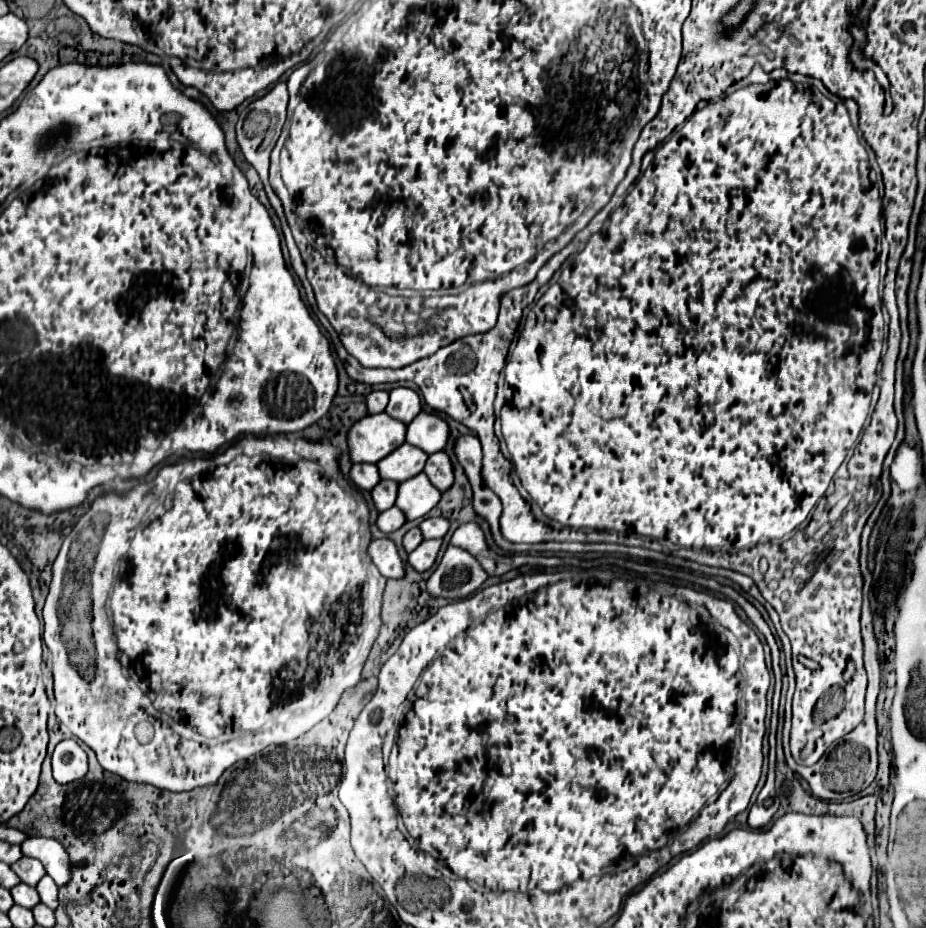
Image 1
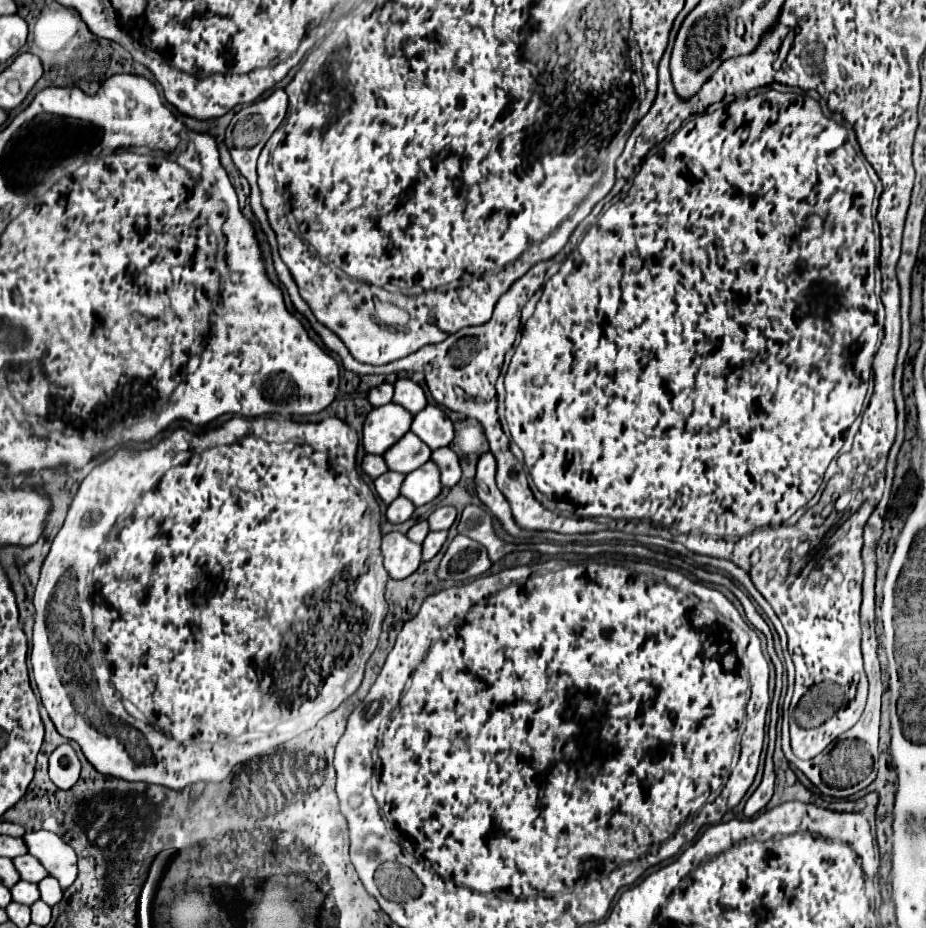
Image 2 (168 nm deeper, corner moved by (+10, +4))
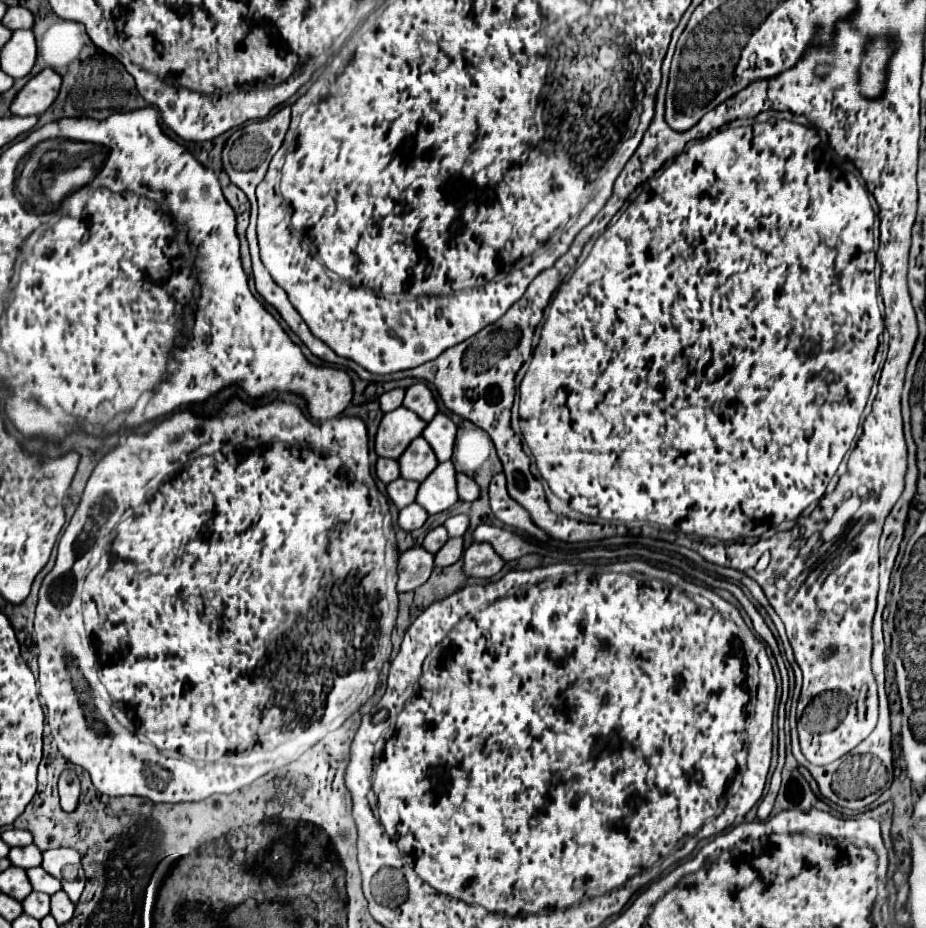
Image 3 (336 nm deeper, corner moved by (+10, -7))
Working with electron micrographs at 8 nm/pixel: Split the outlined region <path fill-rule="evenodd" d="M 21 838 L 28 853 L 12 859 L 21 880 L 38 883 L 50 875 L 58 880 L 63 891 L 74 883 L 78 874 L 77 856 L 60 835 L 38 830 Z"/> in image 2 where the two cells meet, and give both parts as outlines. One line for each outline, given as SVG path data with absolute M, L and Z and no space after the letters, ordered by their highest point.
M38 830L21 836L28 854L40 861L48 875L56 878L65 891L77 878L77 856L69 844L55 832Z
M28 853L17 856L17 858L12 859L12 862L20 875L20 879L25 880L25 882L38 883L49 876L48 871L44 869L40 861Z

